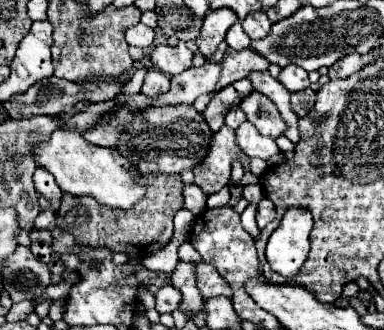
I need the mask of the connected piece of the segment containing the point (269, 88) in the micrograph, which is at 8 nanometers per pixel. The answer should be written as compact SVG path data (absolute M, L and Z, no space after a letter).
M252 73L250 75L250 81L254 83L254 89L256 91L260 91L260 93L264 93L266 97L270 97L276 105L278 105L278 111L280 111L280 115L282 115L282 119L284 119L284 123L288 125L288 129L286 129L286 137L292 141L292 143L296 143L298 141L298 115L292 111L292 105L290 105L290 91L278 81L278 79L274 79L270 73Z

